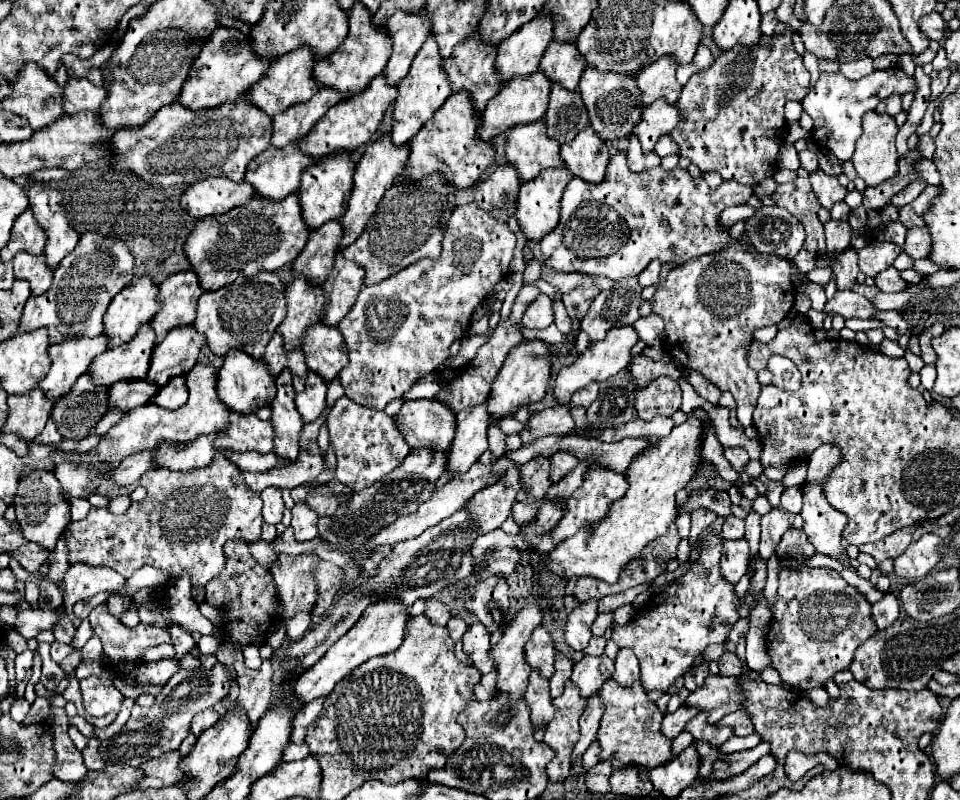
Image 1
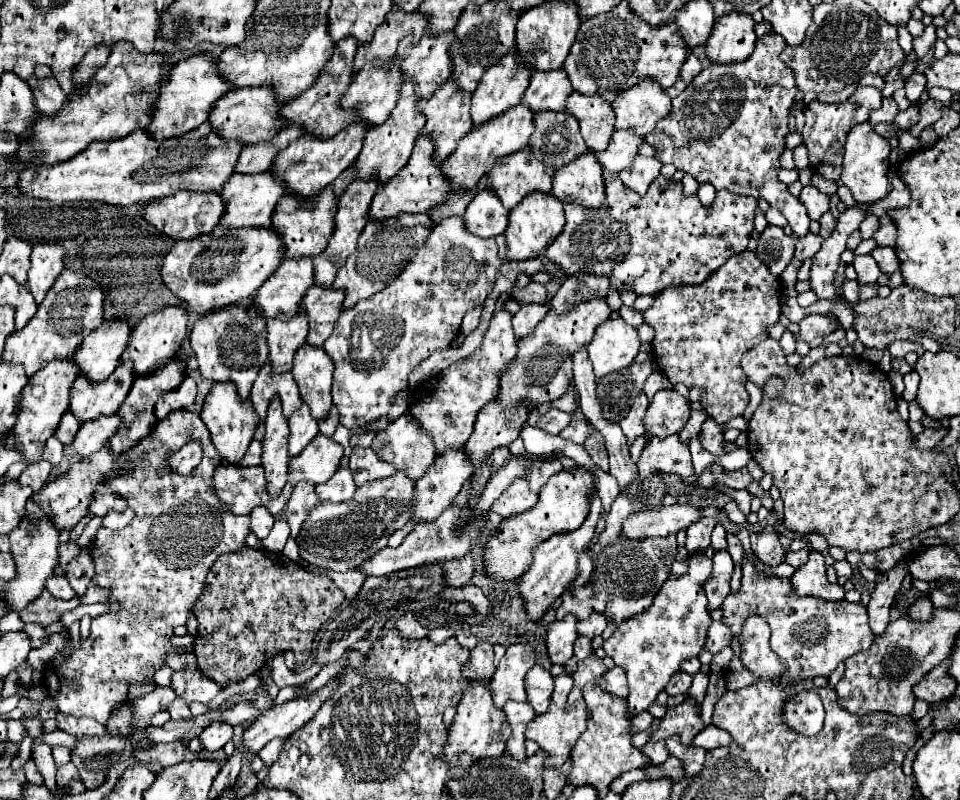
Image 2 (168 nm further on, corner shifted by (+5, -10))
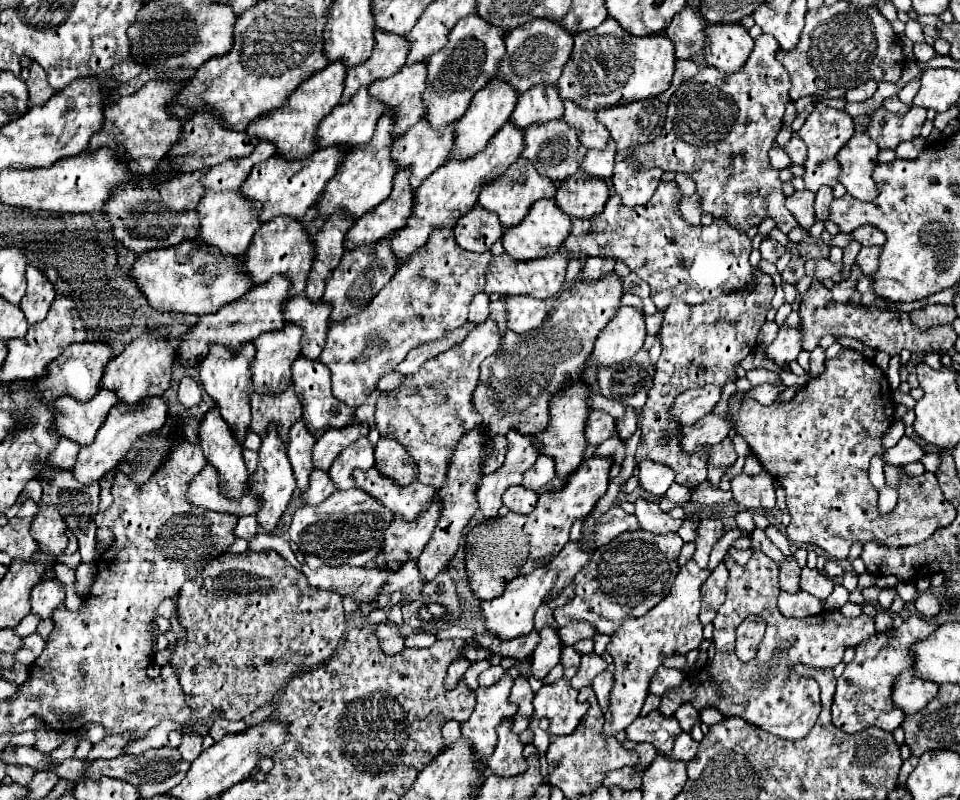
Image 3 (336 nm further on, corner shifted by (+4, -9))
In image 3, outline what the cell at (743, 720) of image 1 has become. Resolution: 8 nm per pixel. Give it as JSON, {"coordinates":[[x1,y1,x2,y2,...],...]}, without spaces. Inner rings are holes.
{"coordinates":[[679,734,675,738,675,746,669,754,665,754,665,758,669,760,681,760,681,762,689,762,695,756,695,750,699,748,699,744,691,738,691,734]]}

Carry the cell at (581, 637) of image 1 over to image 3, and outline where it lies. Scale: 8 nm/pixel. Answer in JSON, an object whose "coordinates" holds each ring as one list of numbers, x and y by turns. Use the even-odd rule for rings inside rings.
{"coordinates":[[545,626,539,632,541,640,535,646,535,652,531,656,531,676,537,680,543,680,553,666,559,664,559,654,561,654,561,642,557,636,557,630,551,626]]}

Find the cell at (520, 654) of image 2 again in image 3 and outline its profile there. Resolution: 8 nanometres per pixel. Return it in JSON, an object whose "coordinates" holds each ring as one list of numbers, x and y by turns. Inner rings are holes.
{"coordinates":[[505,674,495,686,491,686,491,688,477,688,477,690,475,690,475,698,477,698,475,710,471,712,471,716,469,716,467,722,461,722,461,734,471,742,471,750,473,750,477,768,481,768,481,764,487,762,487,758,489,758,489,756,493,754,493,750,495,750,495,742,497,742,497,732,495,732,495,728,497,728,505,718,511,718,511,714,515,714,515,708,511,706,511,702,507,702,511,686,513,686,513,680,511,680,511,676]]}

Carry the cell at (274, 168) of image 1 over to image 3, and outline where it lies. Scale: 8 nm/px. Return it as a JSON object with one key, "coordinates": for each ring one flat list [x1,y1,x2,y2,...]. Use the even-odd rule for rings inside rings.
{"coordinates":[[207,190,205,196,201,198,201,202,197,204,195,212,199,216,199,232,197,232,195,240,201,244,219,248,223,256,243,254,243,250,247,250,253,234,261,226,261,222,257,218,259,206,247,202,239,192,233,192,233,190,225,190,219,194,215,194,213,190]]}

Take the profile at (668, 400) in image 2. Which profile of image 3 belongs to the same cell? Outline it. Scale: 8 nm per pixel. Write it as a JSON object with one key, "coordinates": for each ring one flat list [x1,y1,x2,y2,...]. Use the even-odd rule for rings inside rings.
{"coordinates":[[707,384,703,388,695,388,695,390,685,390,683,394,677,396,671,414,683,424,683,426,691,426,695,424,699,418,703,418,705,414,709,414,715,404,721,398,721,388,715,384]]}

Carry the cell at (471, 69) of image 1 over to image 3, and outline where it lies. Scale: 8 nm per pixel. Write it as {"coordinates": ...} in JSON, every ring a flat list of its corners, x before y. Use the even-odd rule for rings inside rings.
{"coordinates":[[421,120,403,138,395,140,391,156,399,168,411,168,409,184,413,190,423,178,447,162,447,154,453,146,453,132,455,126,447,126,447,130,431,130,431,126]]}

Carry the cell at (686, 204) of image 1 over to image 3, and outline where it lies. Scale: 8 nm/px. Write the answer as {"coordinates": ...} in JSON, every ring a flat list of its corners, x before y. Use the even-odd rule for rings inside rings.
{"coordinates":[[661,182,653,198,635,210,623,206,613,194,605,212,587,222,571,220,573,230,565,240,565,250,581,256,607,254,625,262,631,272,641,276,651,288,651,300,657,310,665,310,673,298,689,306,705,304,719,294,743,292,755,286,755,268,749,264,751,240,727,226,727,222,713,222,711,226,689,226,679,212,681,192,675,182]]}

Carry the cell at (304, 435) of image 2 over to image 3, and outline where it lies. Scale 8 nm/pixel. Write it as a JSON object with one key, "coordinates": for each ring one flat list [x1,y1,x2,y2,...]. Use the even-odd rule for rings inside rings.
{"coordinates":[[303,420,295,422,295,426,291,428,289,436,291,436,291,442,289,442,289,448,287,448,287,456,291,460,291,466,293,466,299,490,305,490,309,486,309,474,313,472,311,454,313,454,315,438,305,428]]}

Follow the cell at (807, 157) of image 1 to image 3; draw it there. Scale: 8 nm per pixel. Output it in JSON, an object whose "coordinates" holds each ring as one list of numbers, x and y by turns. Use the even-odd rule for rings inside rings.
{"coordinates":[[793,136,793,138,787,142,787,146,785,146,783,150,787,152,787,156,791,158,793,164,803,164,803,158,807,156,807,148,803,146,801,138,797,138,797,136]]}

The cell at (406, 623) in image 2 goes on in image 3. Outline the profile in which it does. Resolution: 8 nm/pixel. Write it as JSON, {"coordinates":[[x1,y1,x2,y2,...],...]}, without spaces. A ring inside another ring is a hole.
{"coordinates":[[379,624,375,630,373,630,379,638,379,646,381,646,381,652,387,652,387,654,397,654,403,650,403,642,405,638,399,636,399,630,395,624]]}

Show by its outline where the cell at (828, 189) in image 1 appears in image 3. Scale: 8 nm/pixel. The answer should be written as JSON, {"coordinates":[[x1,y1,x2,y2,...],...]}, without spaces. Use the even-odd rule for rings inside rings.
{"coordinates":[[801,190,801,192,795,192,793,196,789,196,785,200,785,206,791,210,791,214,795,216,797,224,803,228,803,230,809,230,815,222,815,210,813,210,813,200,815,200,815,194,811,194,809,190]]}

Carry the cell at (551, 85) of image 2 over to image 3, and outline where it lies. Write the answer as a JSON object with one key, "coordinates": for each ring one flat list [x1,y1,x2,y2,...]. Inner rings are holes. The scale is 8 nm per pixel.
{"coordinates":[[535,86,535,90,527,90,527,94,521,94,513,114,509,116,509,122,517,126,519,130,525,130,531,124,545,124,551,120,557,120,563,116,563,100,557,94,555,86]]}

